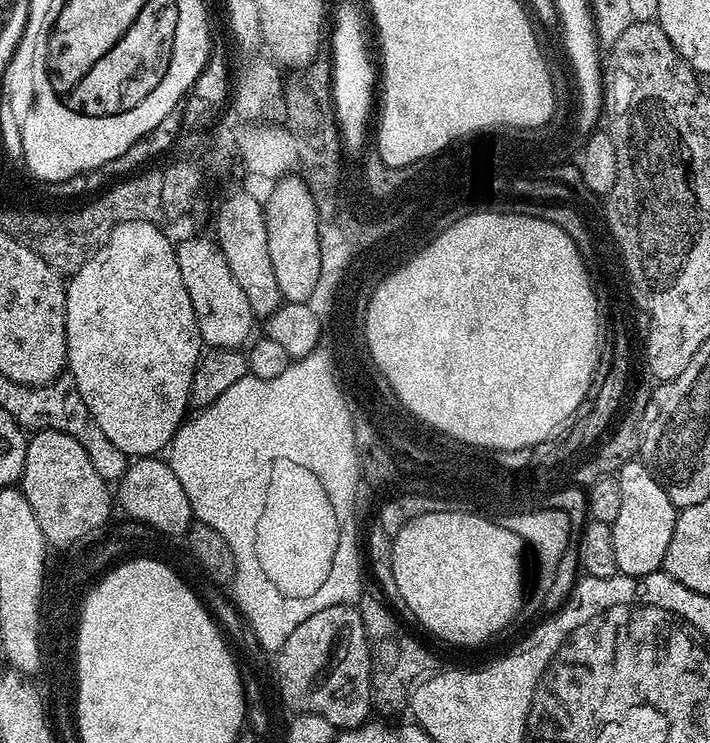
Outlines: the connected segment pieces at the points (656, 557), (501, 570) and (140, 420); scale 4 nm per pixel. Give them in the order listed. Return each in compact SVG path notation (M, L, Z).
M639 459L626 462L626 466L619 470L618 479L622 490L622 506L618 510L618 518L611 525L616 571L635 577L659 572L666 558L666 546L670 546L670 538L674 534L678 510L670 498L666 498L666 490L658 486L650 470L646 470Z
M441 510L438 512L427 512L402 526L396 535L392 537L392 569L394 570L394 583L398 585L400 604L408 607L408 612L428 632L433 632L440 640L448 644L461 644L468 648L471 644L484 644L495 632L500 632L513 619L517 619L522 601L525 599L524 592L524 564L520 559L526 556L526 545L523 540L516 537L514 530L506 530L504 526L495 525L493 521L479 516L478 513L452 512Z
M145 220L122 222L110 233L108 241L100 245L78 271L71 273L64 289L66 294L67 371L76 384L78 394L82 394L82 402L86 402L98 430L102 430L102 434L106 434L106 438L110 438L110 442L114 442L114 446L118 446L118 450L122 450L124 455L129 458L156 456L171 445L174 434L186 419L184 411L189 411L190 408L188 403L190 382L194 378L194 370L202 351L202 341L194 314L194 306L190 302L190 294L186 294L186 282L182 282L182 270L178 270L176 244L162 229L160 224L151 224Z

